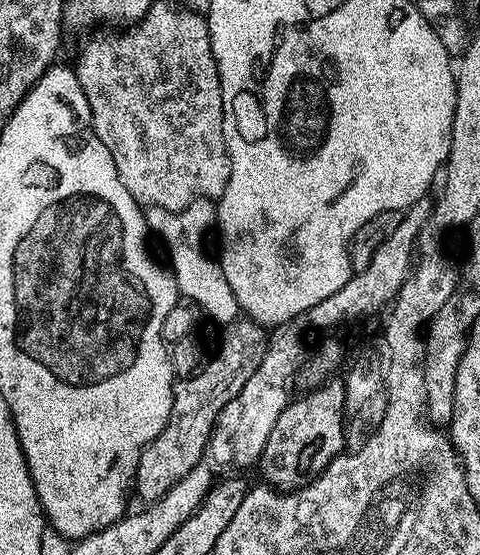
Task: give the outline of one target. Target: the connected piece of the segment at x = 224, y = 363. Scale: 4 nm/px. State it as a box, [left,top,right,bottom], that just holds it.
[135,316,267,503]

